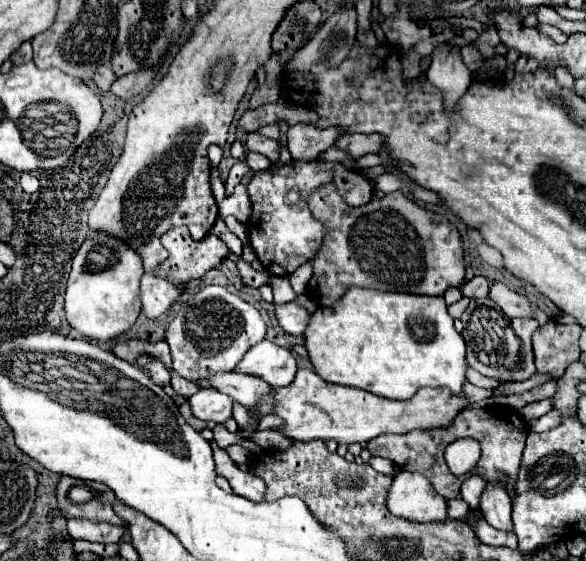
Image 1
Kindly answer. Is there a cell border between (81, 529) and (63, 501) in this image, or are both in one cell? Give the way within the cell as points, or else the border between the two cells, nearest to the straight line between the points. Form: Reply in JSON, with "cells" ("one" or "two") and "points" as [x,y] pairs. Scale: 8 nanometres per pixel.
{"cells":"two","points":[[67,520],[73,518],[78,518],[80,520],[89,519],[99,522],[108,522],[119,526],[125,526]]}

